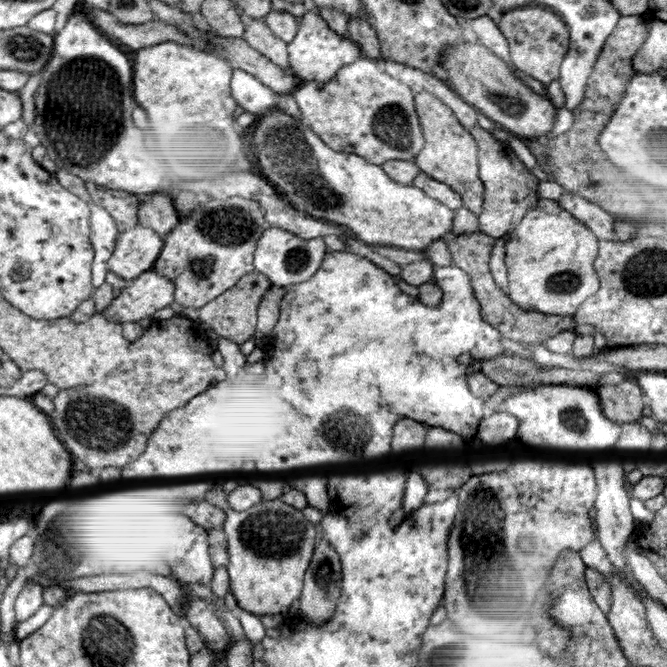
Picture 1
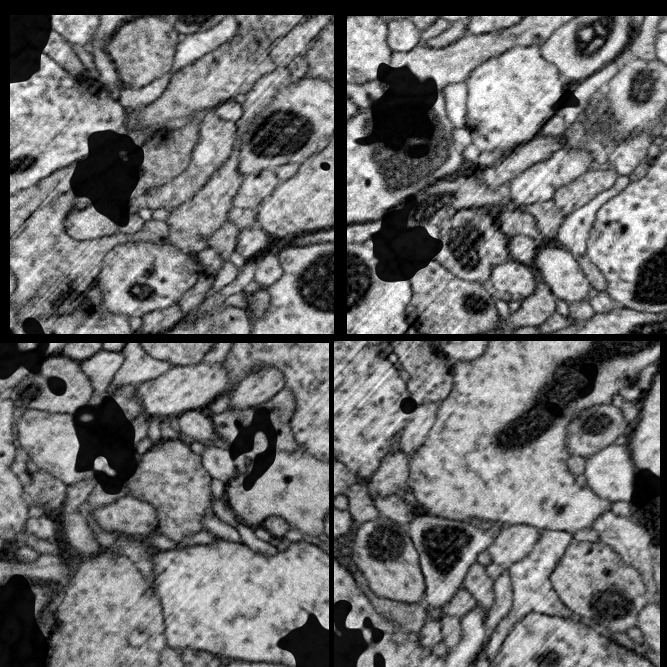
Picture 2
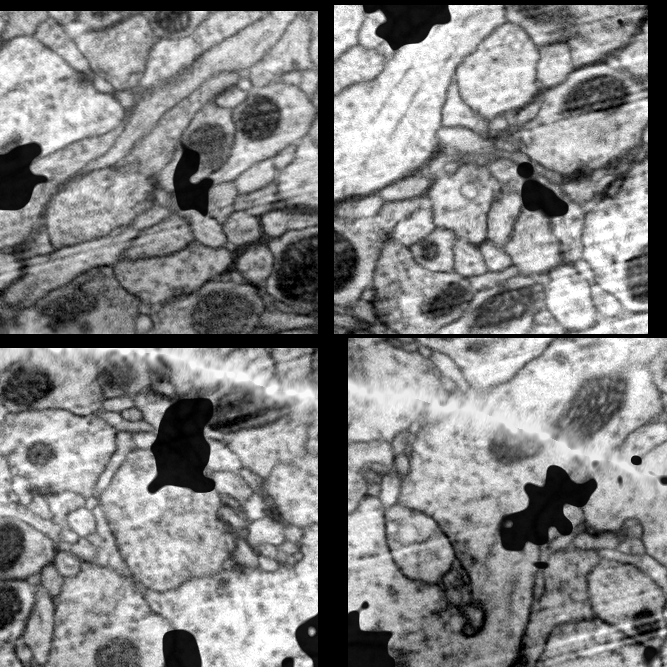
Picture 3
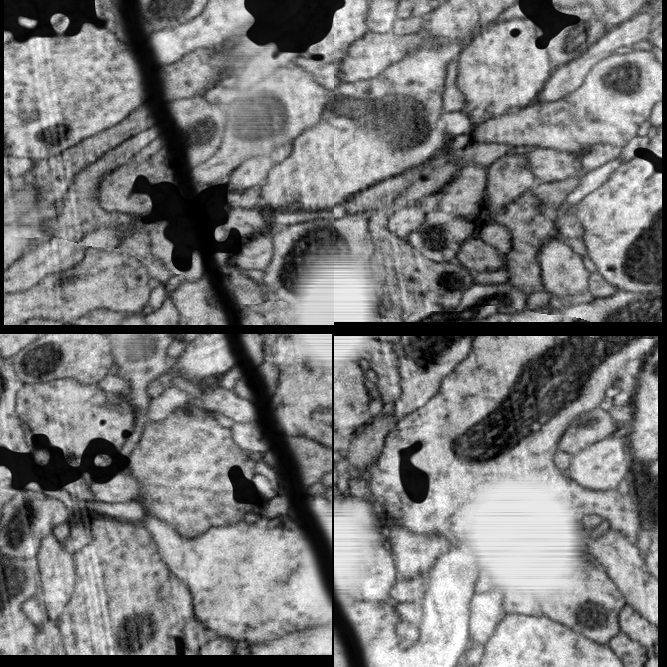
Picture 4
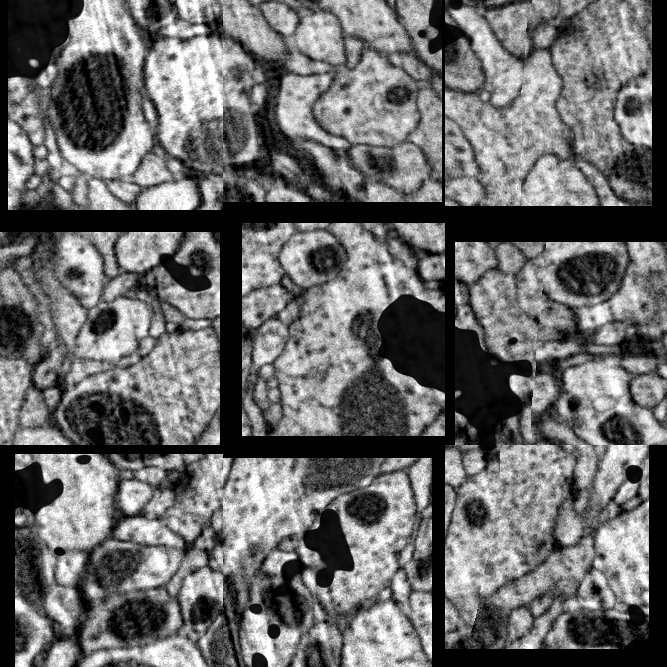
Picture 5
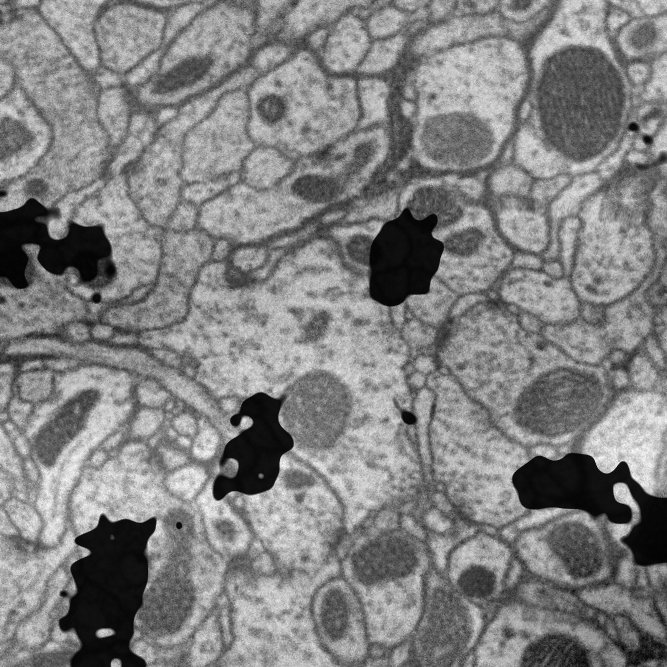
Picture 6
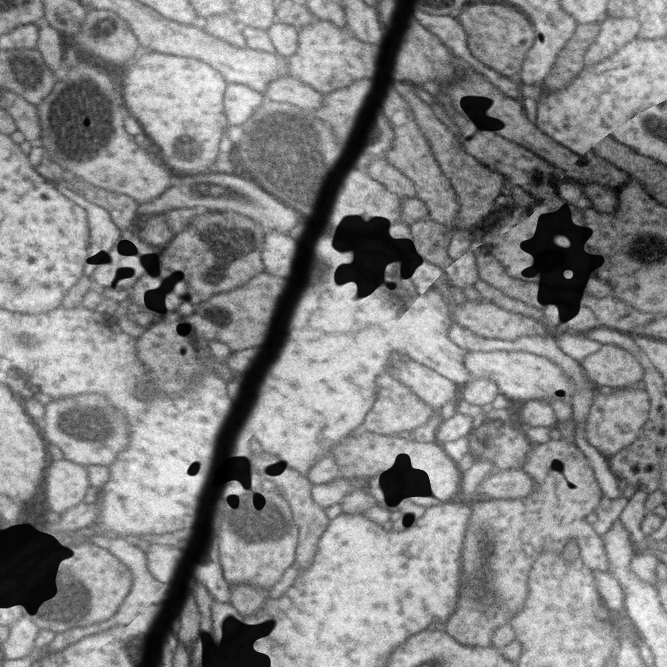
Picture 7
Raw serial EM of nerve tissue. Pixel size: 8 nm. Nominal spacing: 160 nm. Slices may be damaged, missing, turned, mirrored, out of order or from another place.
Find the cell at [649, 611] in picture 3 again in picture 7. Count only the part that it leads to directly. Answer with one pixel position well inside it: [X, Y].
[77, 587]

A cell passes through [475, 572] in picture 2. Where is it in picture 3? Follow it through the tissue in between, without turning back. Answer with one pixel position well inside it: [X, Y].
[564, 599]

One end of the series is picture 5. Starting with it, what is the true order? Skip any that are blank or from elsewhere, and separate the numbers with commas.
5, 6, 1, 7, 2, 4, 3

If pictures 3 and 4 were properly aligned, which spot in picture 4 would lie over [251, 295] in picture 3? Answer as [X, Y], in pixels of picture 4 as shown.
[255, 284]

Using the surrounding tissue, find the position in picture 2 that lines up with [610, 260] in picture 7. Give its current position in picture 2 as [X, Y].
[67, 291]

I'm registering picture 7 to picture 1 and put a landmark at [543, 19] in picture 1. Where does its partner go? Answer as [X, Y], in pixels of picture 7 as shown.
[508, 15]

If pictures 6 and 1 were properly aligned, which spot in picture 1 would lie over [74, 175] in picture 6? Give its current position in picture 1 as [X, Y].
[592, 182]

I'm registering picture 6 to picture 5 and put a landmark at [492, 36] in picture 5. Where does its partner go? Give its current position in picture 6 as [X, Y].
[156, 37]

